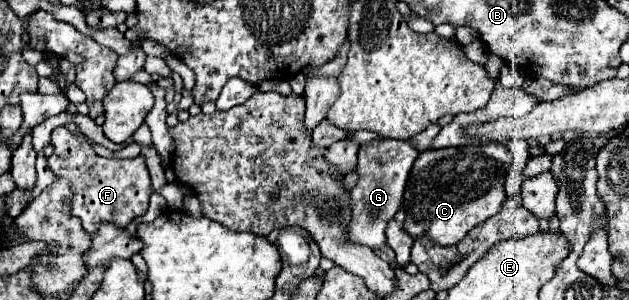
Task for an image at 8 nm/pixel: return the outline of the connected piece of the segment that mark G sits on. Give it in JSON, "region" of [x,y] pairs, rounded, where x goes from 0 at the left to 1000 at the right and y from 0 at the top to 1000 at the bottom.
{"region":[[[609,467],[609,473],[587,473],[571,487],[571,607],[558,633],[558,687],[561,720],[558,747],[552,760],[552,793],[558,807],[587,820],[590,833],[606,827],[612,813],[612,753],[628,720],[641,673],[641,633],[647,613],[650,567],[666,520],[660,493],[653,493],[650,473],[641,467]]]}

